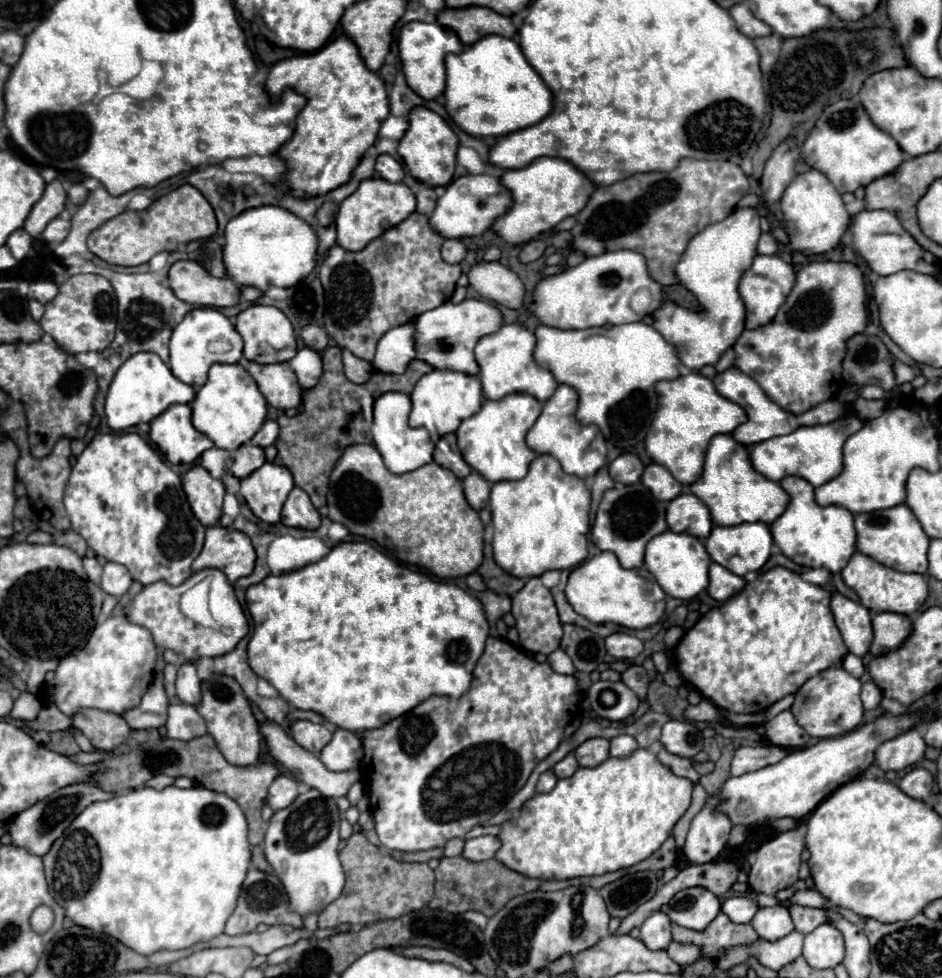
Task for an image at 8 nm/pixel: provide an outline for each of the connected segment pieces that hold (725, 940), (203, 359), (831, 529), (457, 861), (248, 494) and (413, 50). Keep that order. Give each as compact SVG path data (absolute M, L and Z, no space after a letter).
M720 912L716 920L702 932L672 924L672 938L676 942L698 944L702 946L702 956L716 960L724 956L724 952L732 946L752 944L754 940L758 940L758 934L750 924L734 924L724 912Z
M194 308L174 328L170 338L170 370L172 374L192 388L204 386L212 364L236 364L242 358L242 338L230 320L216 308Z
M788 476L780 480L780 486L788 492L790 502L782 516L778 516L770 524L770 532L774 544L782 550L782 554L794 560L800 566L808 568L826 568L830 572L840 572L844 562L856 550L856 532L854 532L854 516L842 506L818 506L814 502L814 488L804 478Z
M440 858L436 872L436 894L430 902L430 908L448 910L452 914L462 914L468 910L478 910L484 916L496 914L496 910L504 908L514 896L528 894L538 890L540 880L526 878L514 870L508 870L504 864L496 862L496 858L486 862L468 862L466 858Z
M266 462L240 482L240 494L256 518L268 524L280 522L280 510L294 488L294 478L284 466Z
M408 22L398 32L398 52L402 70L406 76L408 86L422 96L424 100L434 100L444 92L444 56L446 54L458 54L462 50L462 42L452 34L452 30L444 30L440 24L428 24L428 22Z

